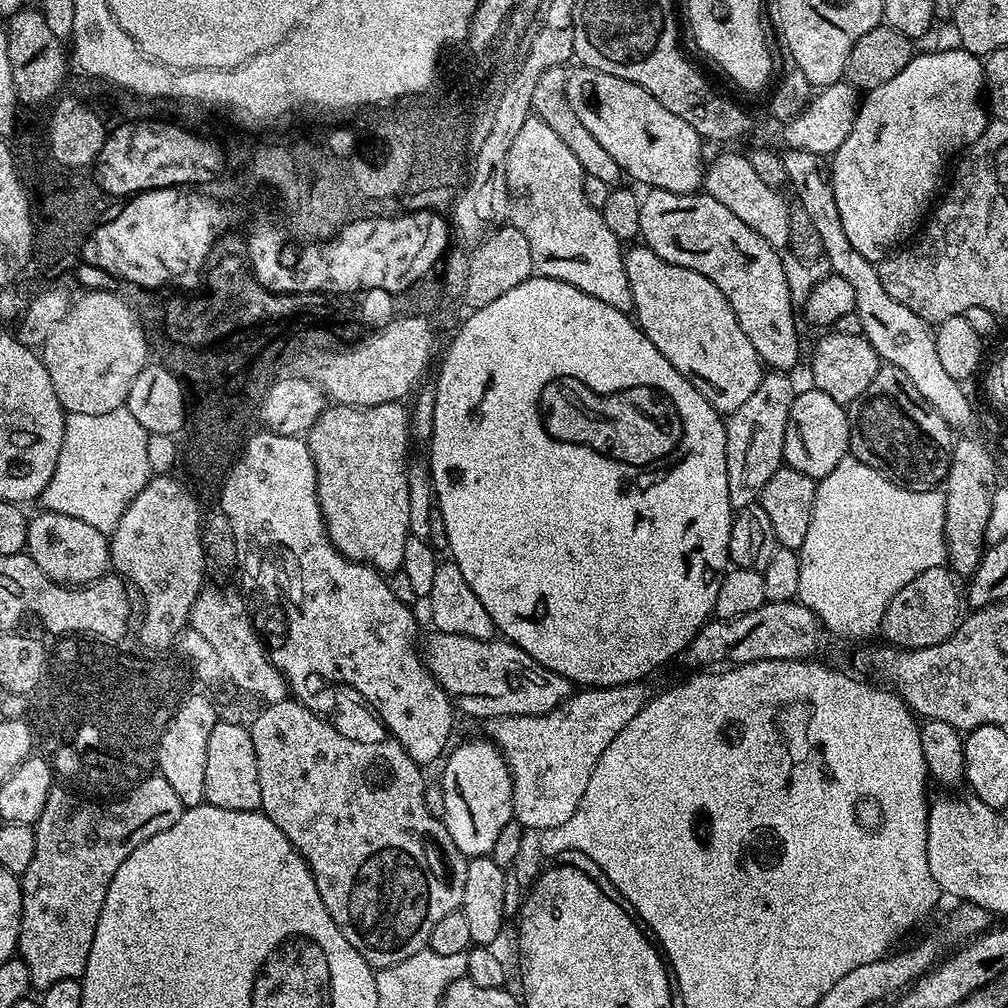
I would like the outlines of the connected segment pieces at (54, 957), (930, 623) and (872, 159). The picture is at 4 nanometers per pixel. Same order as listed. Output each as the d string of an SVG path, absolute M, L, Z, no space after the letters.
M152 780L144 784L128 802L108 808L81 804L63 792L50 790L46 806L42 806L42 814L34 825L34 859L30 866L26 866L24 875L19 877L22 906L18 956L30 970L33 989L43 990L54 986L54 982L83 977L90 958L90 946L94 946L102 906L106 902L106 890L110 890L110 882L114 882L118 866L122 866L122 862L126 862L126 858L130 858L142 842L154 838L154 834L162 834L162 830L170 830L184 810L184 804L178 802L178 794L174 794L167 780Z
M944 566L922 570L918 578L906 582L906 586L902 586L902 590L890 598L890 606L886 606L883 639L889 645L909 650L938 646L938 642L948 640L962 616L962 596L956 593L956 583L957 577Z
M953 46L941 52L913 55L905 68L890 78L890 82L871 89L865 100L863 97L850 138L842 142L830 160L838 218L842 218L842 227L846 230L846 238L850 238L850 246L854 246L862 258L873 262L883 260L893 249L903 245L912 231L915 233L921 227L937 199L936 187L940 184L940 175L948 159L963 153L990 123L982 103L983 92L984 65L981 57L965 48Z

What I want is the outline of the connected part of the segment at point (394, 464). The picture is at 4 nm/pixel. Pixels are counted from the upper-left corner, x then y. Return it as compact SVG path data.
M400 402L382 405L370 405L356 407L354 405L336 404L325 407L324 412L314 422L314 426L306 435L308 449L314 458L316 467L316 493L318 502L322 510L324 525L328 531L328 537L334 547L344 555L345 560L356 560L359 564L368 564L378 572L391 574L401 571L402 554L406 554L406 542L409 538L408 527L410 526L410 490L408 489L408 470L410 459L408 460L408 442L410 443L409 417L410 412L407 407Z

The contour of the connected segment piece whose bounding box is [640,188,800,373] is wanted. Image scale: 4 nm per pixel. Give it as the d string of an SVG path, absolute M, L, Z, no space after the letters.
M653 188L643 193L640 209L642 210L642 226L640 227L640 236L643 243L650 250L654 250L654 254L658 254L658 258L662 258L668 264L674 266L686 266L690 270L694 270L698 274L702 274L702 278L710 278L710 282L714 282L714 286L718 286L718 290L722 290L722 294L730 302L730 306L734 310L734 314L738 318L738 326L742 326L742 334L746 334L746 338L750 338L750 346L754 346L754 350L760 356L761 365L767 366L769 369L787 373L788 368L792 368L800 360L800 336L796 333L796 316L798 320L798 312L794 307L792 299L792 291L786 282L786 270L784 269L784 256L766 240L761 234L756 233L738 218L734 211L727 209L722 202L716 198L705 194L703 191L694 192L671 192L670 190L662 190L661 188Z

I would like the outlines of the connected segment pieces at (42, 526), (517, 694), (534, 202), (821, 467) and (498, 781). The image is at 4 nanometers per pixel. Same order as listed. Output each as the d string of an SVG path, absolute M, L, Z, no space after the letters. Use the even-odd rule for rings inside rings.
M40 510L28 522L26 555L31 558L54 582L69 586L92 584L110 568L110 540L105 533L82 522L82 518L70 518L70 514L58 514Z
M433 631L432 637L422 644L422 659L430 674L442 686L453 705L468 716L481 716L484 722L502 716L545 716L570 695L570 681L562 674L534 662L526 650L503 638L479 640L462 634Z
M532 114L515 135L505 166L503 177L508 183L510 224L526 234L526 242L530 242L533 269L541 276L561 280L582 290L587 296L593 296L597 304L610 306L613 312L631 313L632 295L624 265L625 249L622 241L614 238L614 233L606 227L606 222L602 222L600 209L590 206L584 193L585 174L582 166L578 166L578 158L574 158L570 146L566 146L566 142L562 142L562 138L558 138L558 134L554 134L544 120Z
M815 386L797 391L792 400L786 438L784 439L784 464L794 470L802 470L811 480L823 480L838 462L842 462L849 455L850 422L845 405L834 402L830 394L822 394Z
M487 738L468 740L465 744L454 748L447 753L443 761L445 764L444 780L442 779L444 789L442 819L450 838L454 838L454 846L458 846L458 850L462 850L464 856L469 858L486 856L494 850L494 842L499 832L514 818L512 815L512 771L508 769L508 764L504 761L504 755L500 753L499 748Z

